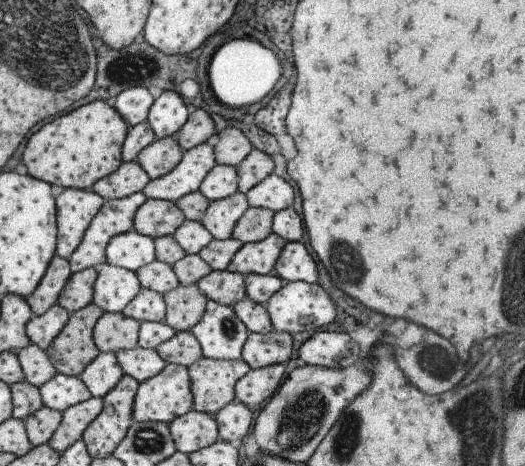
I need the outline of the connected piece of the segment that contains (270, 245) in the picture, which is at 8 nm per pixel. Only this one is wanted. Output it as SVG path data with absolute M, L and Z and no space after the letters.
M272 232L258 242L243 243L230 259L225 270L240 273L243 276L248 273L271 274L274 263L285 243L283 238Z

